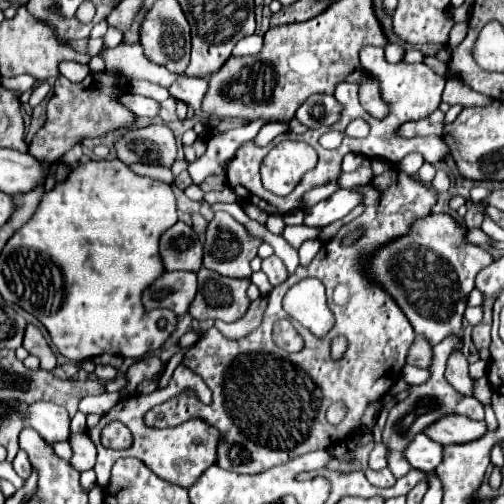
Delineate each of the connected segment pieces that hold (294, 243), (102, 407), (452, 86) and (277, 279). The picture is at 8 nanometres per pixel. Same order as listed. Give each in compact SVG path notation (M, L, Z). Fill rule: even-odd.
M299 225L299 227L285 227L285 231L283 231L285 241L287 241L291 247L295 247L295 249L299 249L305 239L317 239L317 235L319 235L319 229L305 227L305 225Z
M103 393L99 397L85 397L79 403L79 411L83 411L85 415L89 415L89 413L105 415L117 401L119 401L119 393Z
M449 79L443 91L443 103L461 105L461 107L483 107L493 103L493 99L475 93L473 89L469 89L465 83L459 83L457 79Z
M279 257L263 259L263 273L269 277L269 281L271 281L273 287L285 283L288 278L286 267Z

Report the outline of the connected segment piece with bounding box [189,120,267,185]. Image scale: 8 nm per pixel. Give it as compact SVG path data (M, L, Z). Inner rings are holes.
M255 120L243 127L237 129L229 129L219 137L213 137L207 141L207 153L197 159L195 163L189 163L189 173L195 185L199 185L207 175L217 173L217 175L225 175L225 165L227 161L233 157L233 153L237 151L237 147L243 141L255 139L255 135L259 133L259 129L267 122L265 120Z

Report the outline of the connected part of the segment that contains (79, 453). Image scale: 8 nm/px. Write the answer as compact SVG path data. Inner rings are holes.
M75 433L75 435L71 435L69 445L71 445L71 449L73 449L73 455L71 455L69 463L71 463L79 473L93 469L95 457L97 457L97 451L95 451L93 441L87 441L85 433Z

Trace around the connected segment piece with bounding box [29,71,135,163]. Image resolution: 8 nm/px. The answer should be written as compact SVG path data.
M103 71L103 75L91 73L83 83L71 83L69 79L59 75L55 81L55 95L47 103L47 123L33 137L29 153L35 159L41 159L41 163L51 163L83 137L97 137L119 127L131 127L135 123L133 113L129 113L117 101L117 95L121 91L127 91L127 81L117 79L107 71Z

